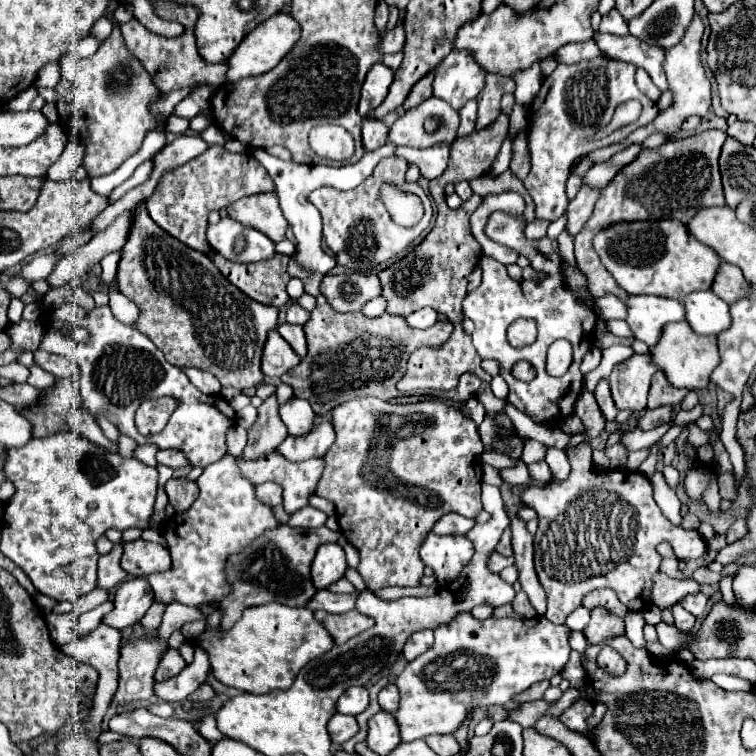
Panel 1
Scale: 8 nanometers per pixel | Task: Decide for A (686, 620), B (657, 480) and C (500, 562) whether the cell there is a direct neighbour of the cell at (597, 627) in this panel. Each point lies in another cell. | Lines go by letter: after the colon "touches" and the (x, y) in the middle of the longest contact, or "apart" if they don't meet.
A: apart
B: apart
C: apart

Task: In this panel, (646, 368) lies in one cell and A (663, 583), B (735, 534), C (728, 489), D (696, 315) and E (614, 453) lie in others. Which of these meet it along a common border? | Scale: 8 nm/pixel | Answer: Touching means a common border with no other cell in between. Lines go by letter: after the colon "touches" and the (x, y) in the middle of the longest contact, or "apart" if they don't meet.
A: apart
B: apart
C: apart
D: apart
E: apart

